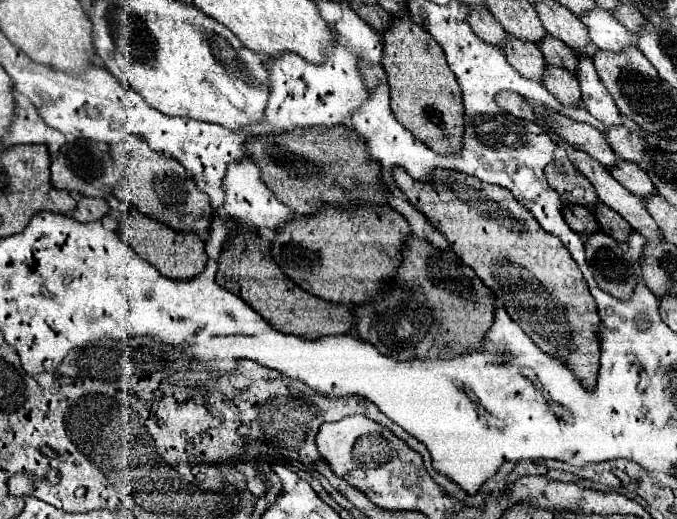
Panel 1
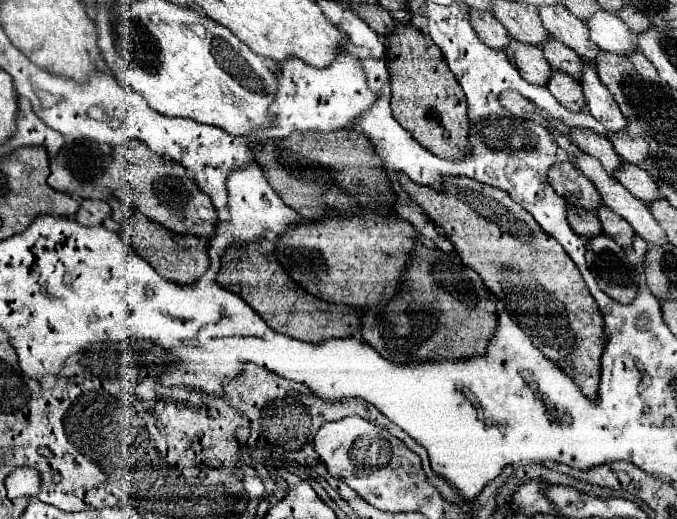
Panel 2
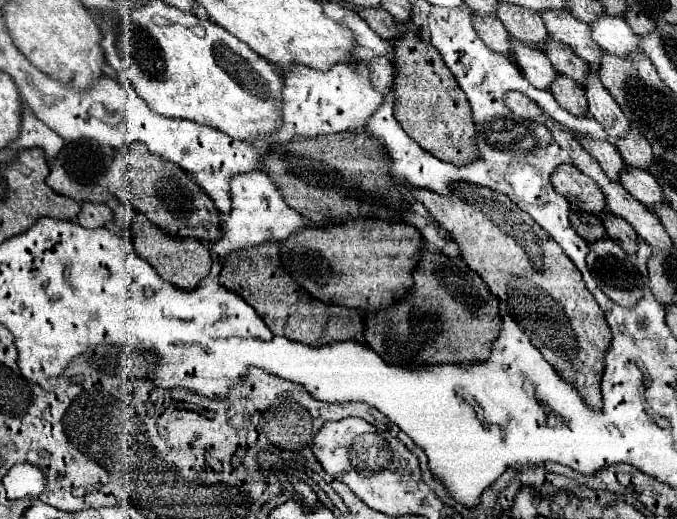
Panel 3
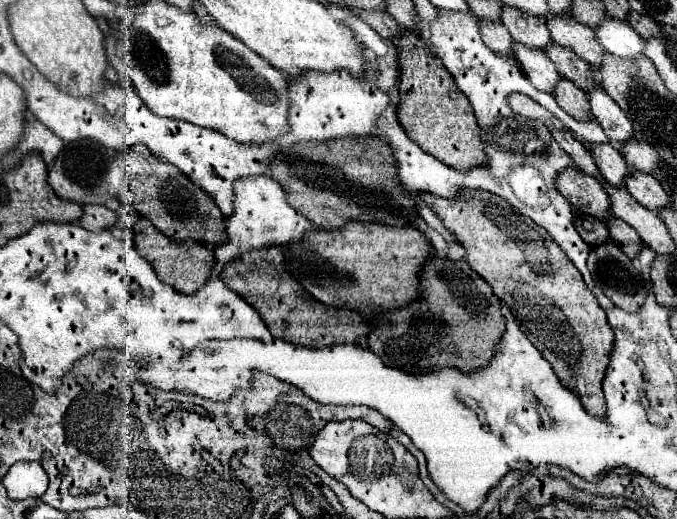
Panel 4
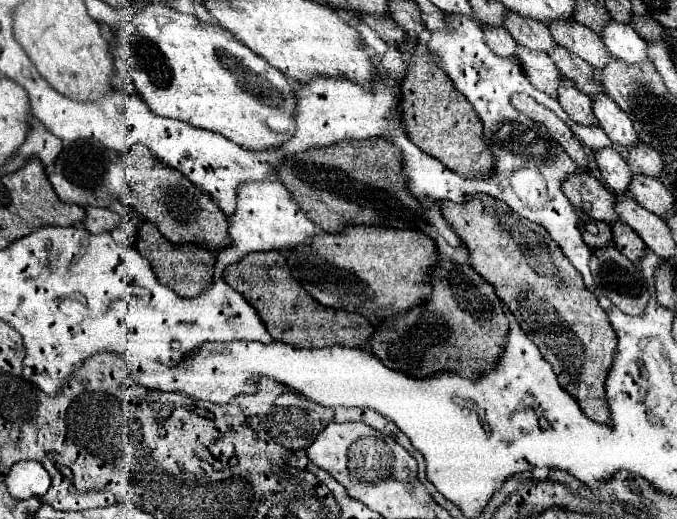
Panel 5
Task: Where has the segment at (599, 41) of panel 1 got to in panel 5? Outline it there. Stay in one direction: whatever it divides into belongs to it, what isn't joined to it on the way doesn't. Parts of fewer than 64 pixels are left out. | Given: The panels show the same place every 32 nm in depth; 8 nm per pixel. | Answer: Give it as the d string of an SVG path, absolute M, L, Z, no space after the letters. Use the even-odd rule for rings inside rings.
M612 20L612 24L604 24L604 32L598 34L608 52L616 58L622 58L630 64L646 60L646 40L640 38L630 24L620 24Z

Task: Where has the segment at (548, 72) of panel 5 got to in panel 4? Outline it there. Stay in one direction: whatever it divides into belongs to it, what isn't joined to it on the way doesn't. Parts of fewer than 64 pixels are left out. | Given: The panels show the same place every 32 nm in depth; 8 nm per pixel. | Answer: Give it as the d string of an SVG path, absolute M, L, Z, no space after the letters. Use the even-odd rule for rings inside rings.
M516 42L516 52L514 52L516 62L520 64L522 72L526 78L542 92L554 92L554 84L560 80L560 74L556 72L552 60L546 56L544 50L532 50L524 44Z

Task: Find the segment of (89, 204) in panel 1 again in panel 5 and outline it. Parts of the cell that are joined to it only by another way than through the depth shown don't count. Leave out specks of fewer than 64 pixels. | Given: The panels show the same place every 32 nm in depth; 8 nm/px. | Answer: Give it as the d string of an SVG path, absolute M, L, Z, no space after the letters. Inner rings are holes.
M86 208L86 218L84 218L84 228L92 234L100 232L110 232L114 226L120 222L120 216L108 208Z

